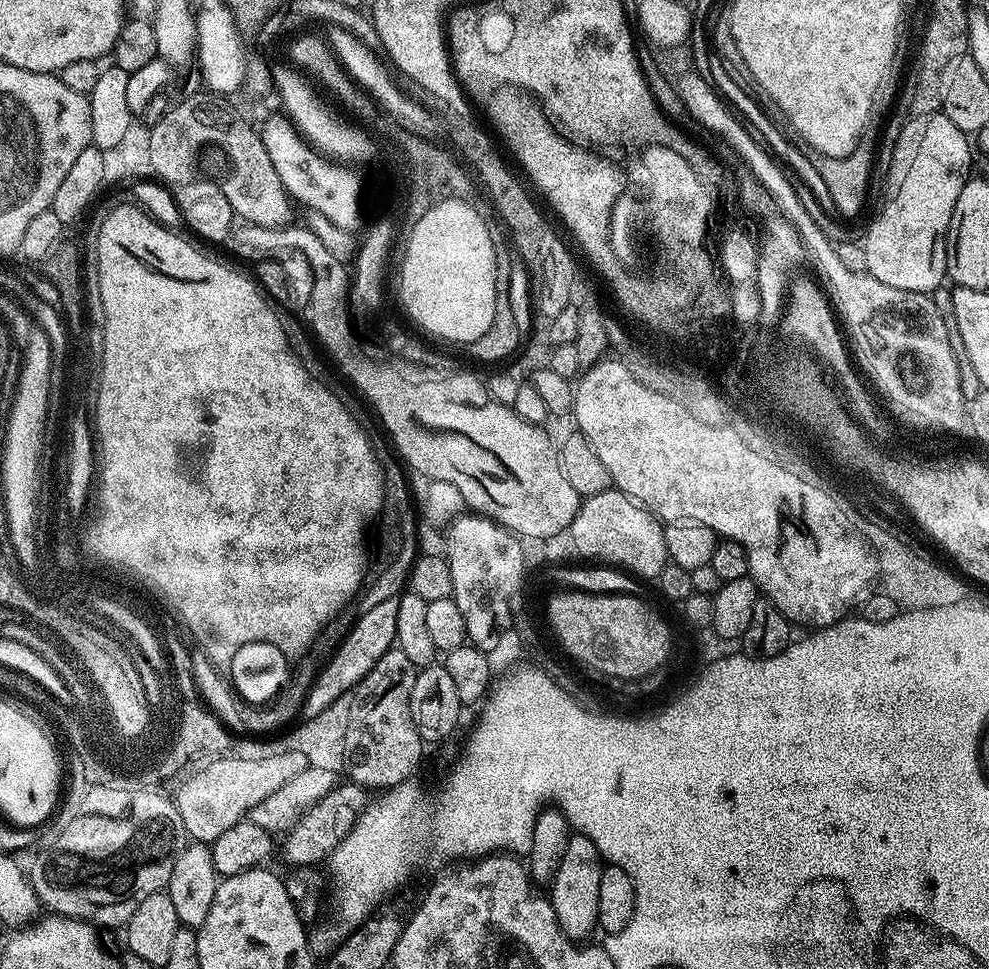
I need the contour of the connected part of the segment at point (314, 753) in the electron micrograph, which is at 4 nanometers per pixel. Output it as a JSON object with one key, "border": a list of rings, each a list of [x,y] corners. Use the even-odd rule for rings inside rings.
{"border":[[[354,690],[339,695],[338,698],[326,706],[321,714],[309,716],[302,720],[302,724],[290,732],[276,737],[274,740],[262,740],[238,734],[232,735],[231,742],[234,746],[233,755],[245,760],[258,760],[290,754],[296,751],[305,755],[309,767],[321,767],[322,770],[341,773],[346,766],[345,750],[347,727],[350,726],[350,712],[354,706]]]}

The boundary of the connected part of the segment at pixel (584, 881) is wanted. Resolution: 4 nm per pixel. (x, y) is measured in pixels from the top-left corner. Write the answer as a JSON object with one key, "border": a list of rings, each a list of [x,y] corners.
{"border":[[[583,834],[569,835],[566,842],[566,854],[558,862],[558,870],[550,881],[550,899],[558,922],[570,938],[584,938],[591,928],[597,927],[598,918],[598,885],[602,879],[605,865],[598,846],[590,842]]]}

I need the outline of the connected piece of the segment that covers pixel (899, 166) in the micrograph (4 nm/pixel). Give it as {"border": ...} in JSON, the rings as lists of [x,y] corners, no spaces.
{"border":[[[921,111],[919,114],[913,115],[904,128],[899,129],[895,133],[896,145],[892,148],[892,161],[888,164],[888,197],[884,200],[884,205],[880,208],[880,213],[876,216],[876,221],[868,228],[868,233],[862,237],[864,253],[866,254],[866,270],[874,278],[878,278],[878,282],[886,282],[886,286],[898,286],[898,290],[914,290],[915,292],[933,293],[937,288],[945,283],[946,273],[948,271],[947,254],[948,254],[948,228],[951,226],[951,216],[954,214],[955,203],[958,200],[958,194],[961,193],[963,184],[970,177],[968,171],[968,140],[969,133],[958,130],[958,126],[954,126],[954,122],[950,122],[950,118],[946,118],[943,112]]]}

